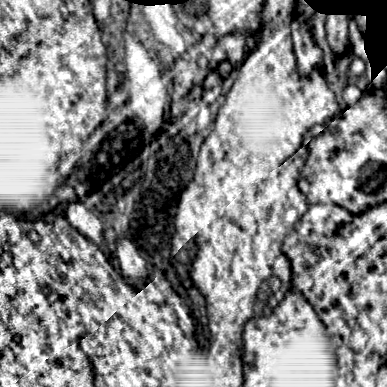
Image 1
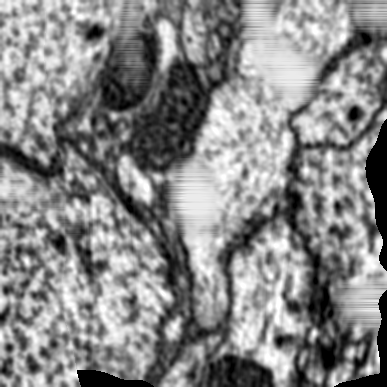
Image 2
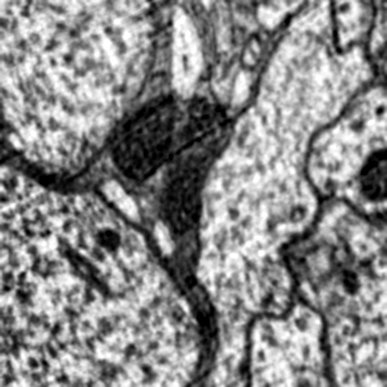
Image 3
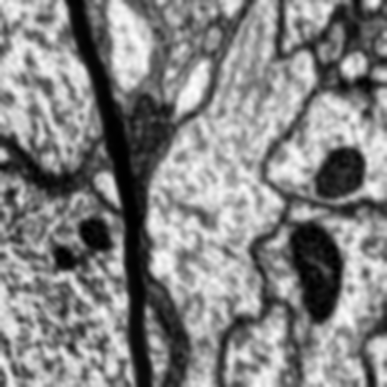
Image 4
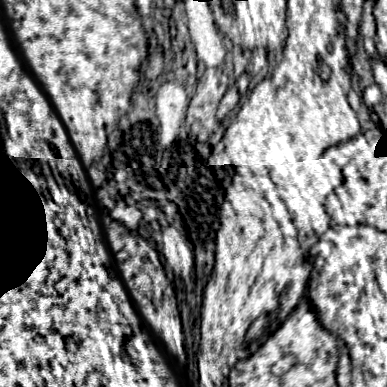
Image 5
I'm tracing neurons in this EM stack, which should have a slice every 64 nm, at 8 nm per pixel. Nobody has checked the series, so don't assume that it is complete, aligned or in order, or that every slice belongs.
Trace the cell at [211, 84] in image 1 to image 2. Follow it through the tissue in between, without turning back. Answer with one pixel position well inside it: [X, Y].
[214, 46]

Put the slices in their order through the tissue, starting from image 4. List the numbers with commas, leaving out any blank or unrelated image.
4, 3, 1, 5, 2

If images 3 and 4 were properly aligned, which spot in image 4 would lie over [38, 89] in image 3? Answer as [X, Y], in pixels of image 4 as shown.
[35, 84]

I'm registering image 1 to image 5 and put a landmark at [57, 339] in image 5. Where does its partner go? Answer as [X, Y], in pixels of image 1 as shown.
[3, 365]

